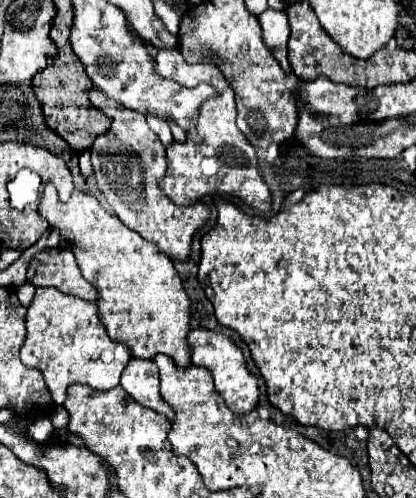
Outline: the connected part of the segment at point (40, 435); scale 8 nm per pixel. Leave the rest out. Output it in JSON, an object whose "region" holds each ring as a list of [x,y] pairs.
{"region":[[[41,416],[41,418],[35,418],[29,422],[29,434],[35,442],[47,442],[53,434],[53,424],[49,420],[49,416]]]}

